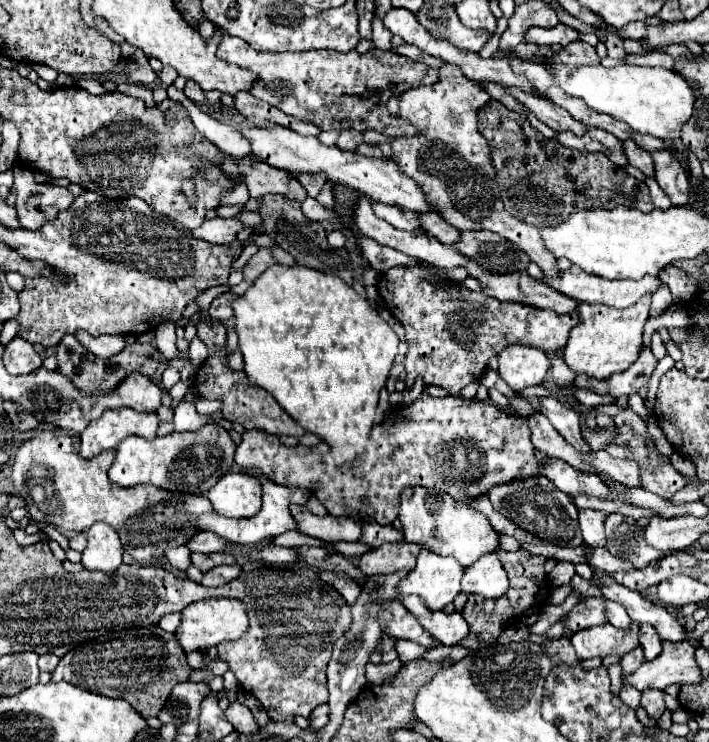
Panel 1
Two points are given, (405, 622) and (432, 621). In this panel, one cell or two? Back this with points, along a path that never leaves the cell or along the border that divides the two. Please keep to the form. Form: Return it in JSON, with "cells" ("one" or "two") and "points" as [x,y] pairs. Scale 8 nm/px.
{"cells":"two","points":[[400,598],[402,604],[420,621],[421,627],[423,627],[425,631],[428,631],[436,640],[438,640],[439,643],[442,643],[443,645]]}

